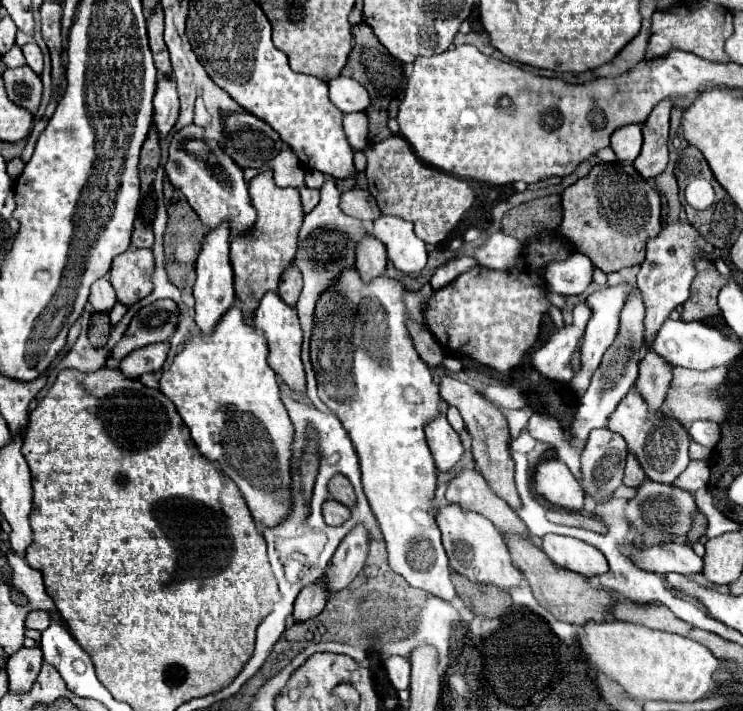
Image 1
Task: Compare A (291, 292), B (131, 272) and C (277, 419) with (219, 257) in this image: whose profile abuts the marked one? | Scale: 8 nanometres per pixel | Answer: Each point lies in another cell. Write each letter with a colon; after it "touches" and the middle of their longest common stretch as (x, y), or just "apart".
A: apart
B: apart
C: touches (217, 323)

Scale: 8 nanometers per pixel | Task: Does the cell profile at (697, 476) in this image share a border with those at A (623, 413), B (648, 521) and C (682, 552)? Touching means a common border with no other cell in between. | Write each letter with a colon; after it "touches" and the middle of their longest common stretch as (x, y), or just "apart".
A: touches (681, 473)
B: touches (682, 489)
C: apart

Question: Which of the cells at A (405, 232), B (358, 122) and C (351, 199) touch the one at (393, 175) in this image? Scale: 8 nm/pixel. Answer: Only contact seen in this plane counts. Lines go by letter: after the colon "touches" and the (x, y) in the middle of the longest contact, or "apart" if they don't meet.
A: touches (412, 225)
B: touches (361, 150)
C: touches (375, 200)

